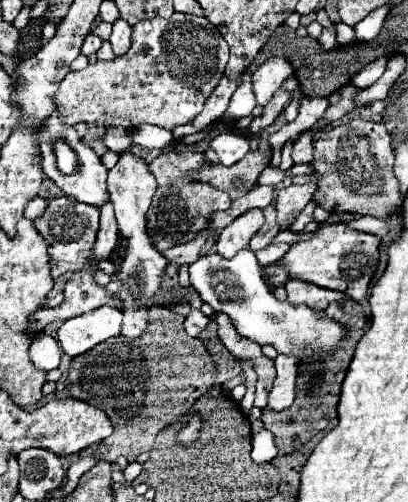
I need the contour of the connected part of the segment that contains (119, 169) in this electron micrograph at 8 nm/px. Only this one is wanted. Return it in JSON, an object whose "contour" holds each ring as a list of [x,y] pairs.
{"contour":[[[130,151],[120,153],[118,163],[108,171],[108,193],[110,193],[110,201],[114,205],[114,213],[118,219],[120,235],[126,239],[124,261],[122,261],[122,269],[118,271],[118,277],[122,281],[126,281],[118,289],[120,299],[124,301],[122,311],[152,307],[152,297],[158,291],[158,287],[164,279],[164,273],[166,273],[168,261],[162,257],[162,253],[158,253],[154,249],[154,245],[146,233],[146,211],[150,207],[154,191],[156,191],[156,179],[148,171],[148,163],[140,155],[134,155]]]}

